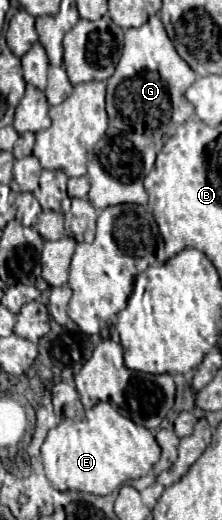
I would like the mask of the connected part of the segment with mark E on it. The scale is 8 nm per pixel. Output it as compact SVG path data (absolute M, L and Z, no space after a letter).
M108 402L90 408L88 418L82 422L62 420L48 432L42 444L42 464L56 490L78 490L98 496L112 494L124 482L150 474L158 460L160 446L154 434L120 416Z

